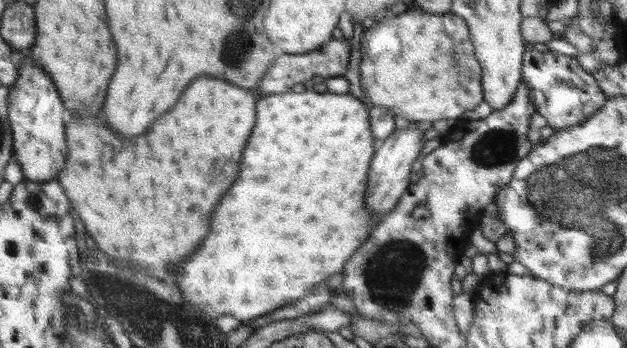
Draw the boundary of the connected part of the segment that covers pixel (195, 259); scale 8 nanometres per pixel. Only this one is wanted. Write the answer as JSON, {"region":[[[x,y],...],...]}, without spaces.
{"region":[[[313,89],[302,93],[288,90],[280,94],[268,94],[265,98],[256,100],[255,110],[258,112],[258,116],[256,126],[252,130],[252,136],[250,136],[246,150],[244,150],[244,168],[240,162],[240,176],[236,178],[232,188],[222,196],[222,200],[218,202],[214,214],[210,218],[210,232],[204,238],[204,246],[200,244],[200,248],[192,256],[188,256],[182,264],[174,266],[174,270],[172,270],[174,276],[170,280],[178,284],[182,298],[190,306],[194,306],[198,312],[202,312],[210,320],[215,320],[223,314],[230,314],[240,321],[248,321],[298,301],[303,296],[310,294],[311,290],[314,289],[314,284],[326,281],[330,275],[343,274],[342,269],[344,269],[346,261],[356,253],[362,244],[368,241],[372,229],[379,224],[374,218],[372,218],[372,222],[368,222],[370,214],[366,216],[364,200],[362,200],[364,188],[366,188],[366,178],[368,178],[368,166],[370,166],[375,150],[378,148],[376,140],[370,133],[369,109],[365,101],[353,94],[332,94],[328,91],[318,93]]]}

